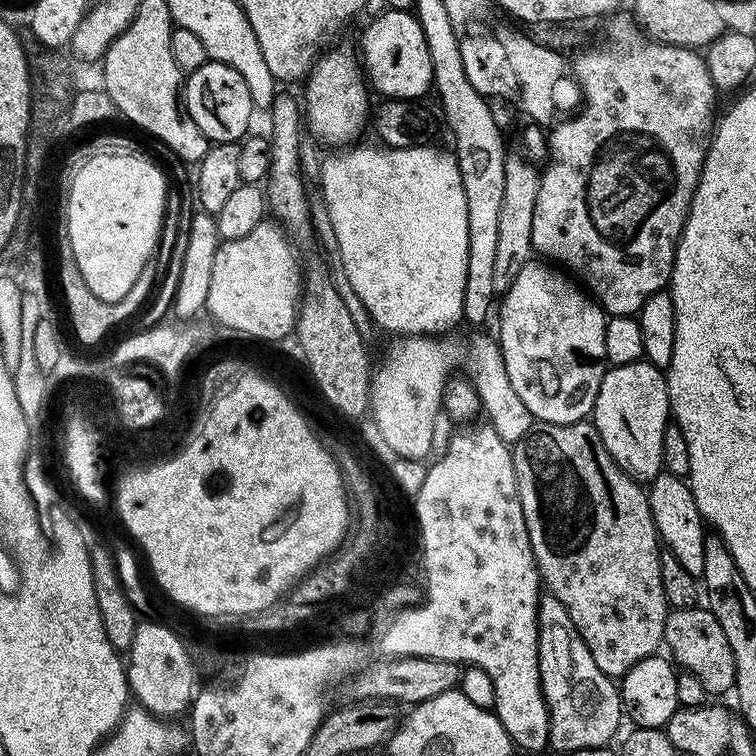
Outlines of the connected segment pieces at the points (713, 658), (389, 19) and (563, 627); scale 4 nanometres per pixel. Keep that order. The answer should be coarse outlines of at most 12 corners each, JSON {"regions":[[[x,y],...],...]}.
{"regions":[[[707,607],[669,611],[664,644],[709,697],[733,691],[734,654]],[[384,10],[360,40],[367,83],[419,101],[430,46],[411,11]],[[540,597],[540,685],[564,754],[609,747],[617,681],[566,606]]]}

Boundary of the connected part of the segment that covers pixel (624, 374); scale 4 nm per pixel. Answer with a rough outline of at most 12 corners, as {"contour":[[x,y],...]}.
{"contour":[[609,367],[590,420],[637,482],[664,467],[667,375]]}

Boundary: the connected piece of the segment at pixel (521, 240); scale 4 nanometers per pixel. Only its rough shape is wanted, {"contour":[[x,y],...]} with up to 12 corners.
{"contour":[[506,155],[494,286],[508,292],[534,260],[541,169]]}

